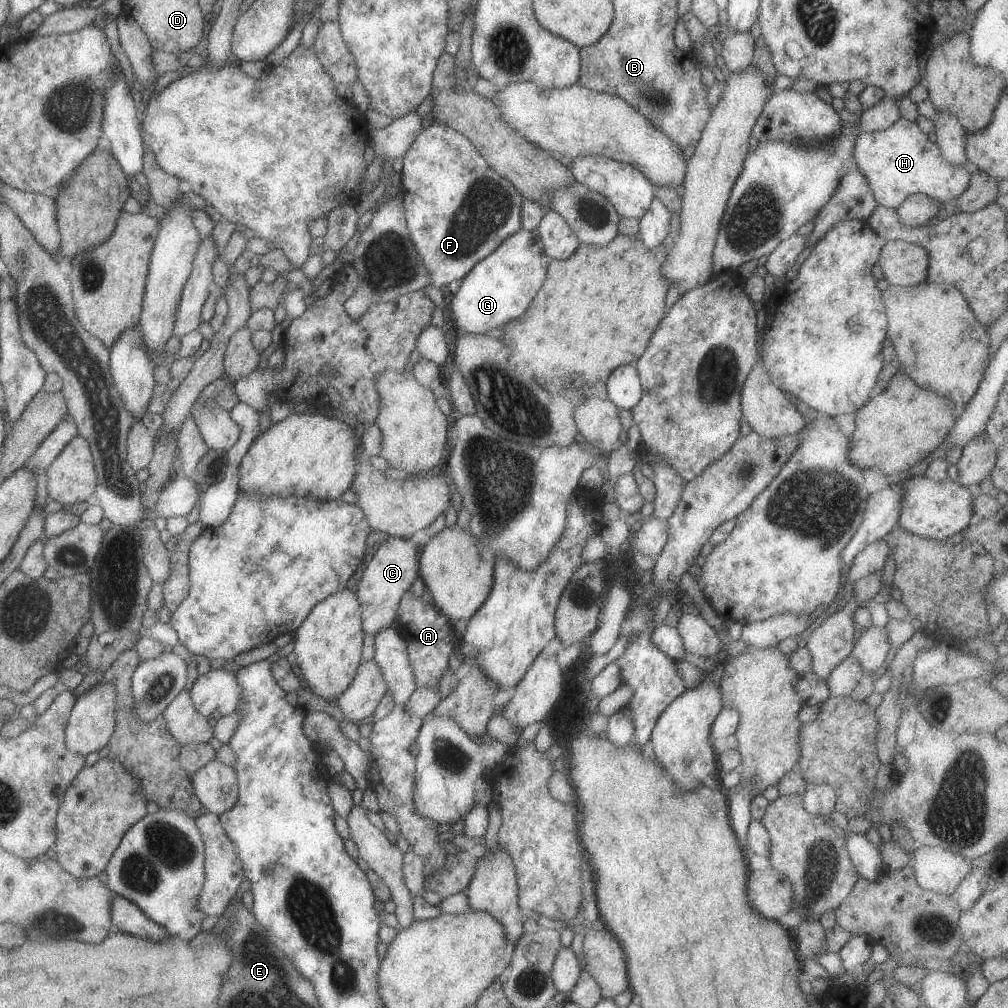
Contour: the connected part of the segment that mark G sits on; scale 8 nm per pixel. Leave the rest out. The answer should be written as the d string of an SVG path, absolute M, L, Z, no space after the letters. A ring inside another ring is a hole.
M521 229L508 236L462 279L462 286L452 300L457 340L460 332L486 335L493 328L523 316L532 298L544 285L550 262L536 232Z

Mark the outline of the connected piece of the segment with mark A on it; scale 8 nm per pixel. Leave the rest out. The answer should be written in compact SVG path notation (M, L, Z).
M410 590L400 602L394 626L407 642L407 652L417 688L438 687L442 672L449 668L450 653L459 642L453 624L441 613L439 614L431 601L416 597Z

